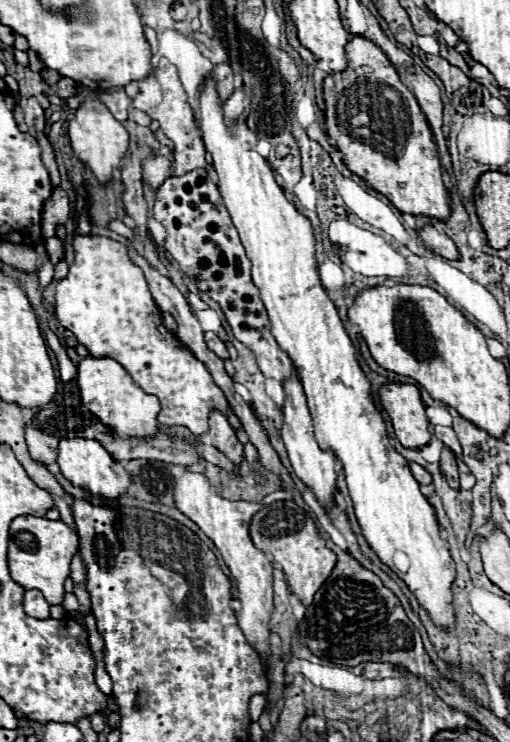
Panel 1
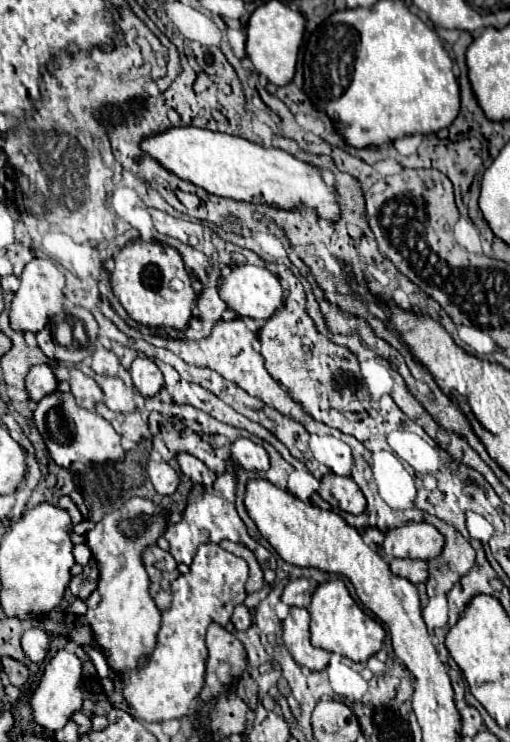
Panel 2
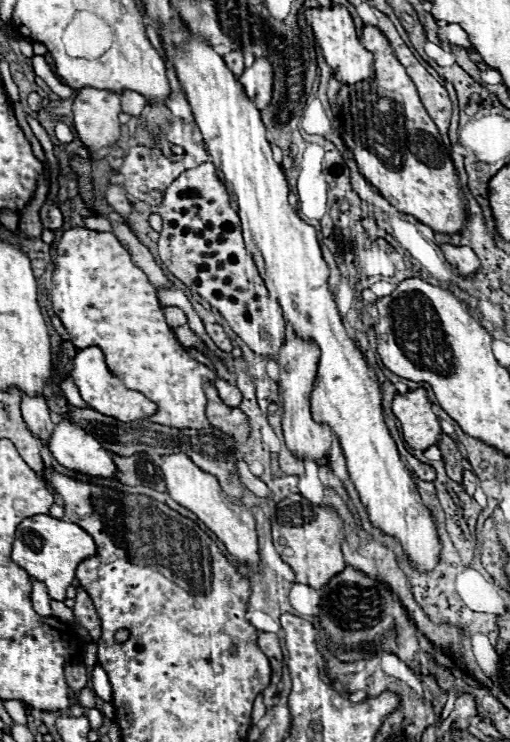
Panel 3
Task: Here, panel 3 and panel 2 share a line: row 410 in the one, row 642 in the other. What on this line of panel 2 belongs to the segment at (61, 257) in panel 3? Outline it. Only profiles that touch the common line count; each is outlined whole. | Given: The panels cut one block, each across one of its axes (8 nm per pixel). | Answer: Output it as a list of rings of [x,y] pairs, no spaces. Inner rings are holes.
[[[202,544],[188,574],[172,580],[172,606],[162,612],[158,642],[152,654],[134,668],[124,686],[126,702],[136,710],[136,716],[146,722],[164,722],[192,712],[196,698],[204,686],[208,650],[204,644],[210,622],[226,626],[238,604],[246,600],[244,582],[248,564],[218,544]]]

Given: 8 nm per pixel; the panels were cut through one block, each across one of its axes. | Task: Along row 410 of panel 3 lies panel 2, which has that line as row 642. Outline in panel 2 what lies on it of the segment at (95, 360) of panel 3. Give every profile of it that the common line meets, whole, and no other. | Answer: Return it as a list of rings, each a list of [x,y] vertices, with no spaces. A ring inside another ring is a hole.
[[[130,498],[128,506],[122,506],[110,514],[106,514],[100,522],[96,522],[96,526],[86,534],[88,546],[98,562],[100,568],[100,580],[96,590],[88,596],[86,604],[88,604],[88,612],[86,612],[86,620],[90,622],[90,628],[94,628],[94,636],[98,636],[98,644],[102,644],[102,648],[106,650],[106,660],[110,664],[112,670],[126,674],[130,670],[134,670],[140,662],[142,656],[148,656],[156,644],[156,634],[160,628],[160,610],[156,608],[152,596],[150,596],[150,576],[144,568],[144,548],[148,546],[156,546],[156,540],[168,530],[168,510],[162,508],[160,504],[154,504],[148,498]]]

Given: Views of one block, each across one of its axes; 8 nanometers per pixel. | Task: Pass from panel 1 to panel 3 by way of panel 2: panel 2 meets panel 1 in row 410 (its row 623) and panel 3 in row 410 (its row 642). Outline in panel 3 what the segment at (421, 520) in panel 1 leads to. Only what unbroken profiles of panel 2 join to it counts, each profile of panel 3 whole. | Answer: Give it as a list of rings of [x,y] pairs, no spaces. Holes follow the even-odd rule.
[[[178,14],[164,20],[160,30],[182,30],[184,38],[180,46],[170,48],[170,60],[192,106],[196,126],[204,136],[210,160],[228,188],[232,208],[242,220],[246,246],[254,256],[270,298],[280,302],[284,318],[298,336],[314,340],[320,346],[322,354],[310,400],[312,416],[318,422],[326,422],[338,436],[346,456],[348,474],[360,494],[360,500],[366,504],[372,524],[398,538],[418,570],[432,570],[438,564],[440,554],[436,526],[386,428],[382,394],[374,370],[348,338],[336,310],[336,302],[328,286],[328,266],[322,258],[316,230],[300,220],[288,202],[288,180],[280,164],[272,158],[260,110],[250,102],[250,98],[246,98],[242,84],[224,64],[222,56],[214,52],[206,38],[192,34]]]

